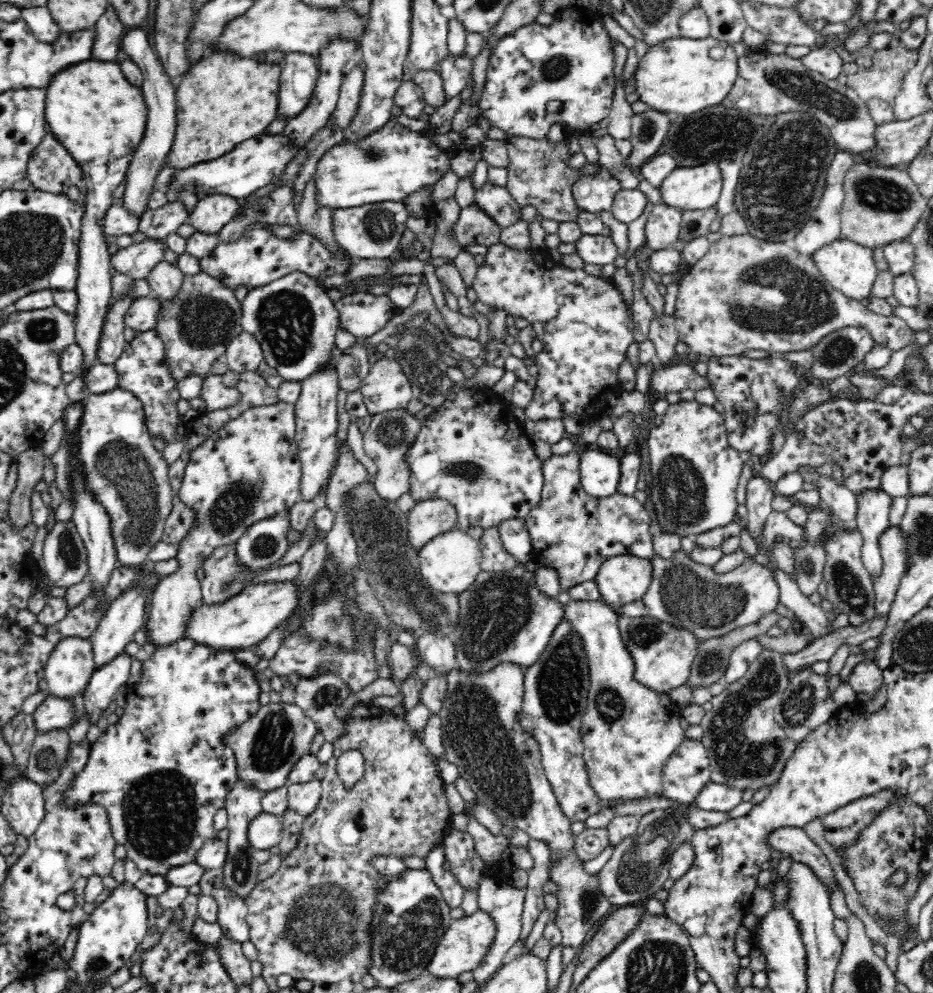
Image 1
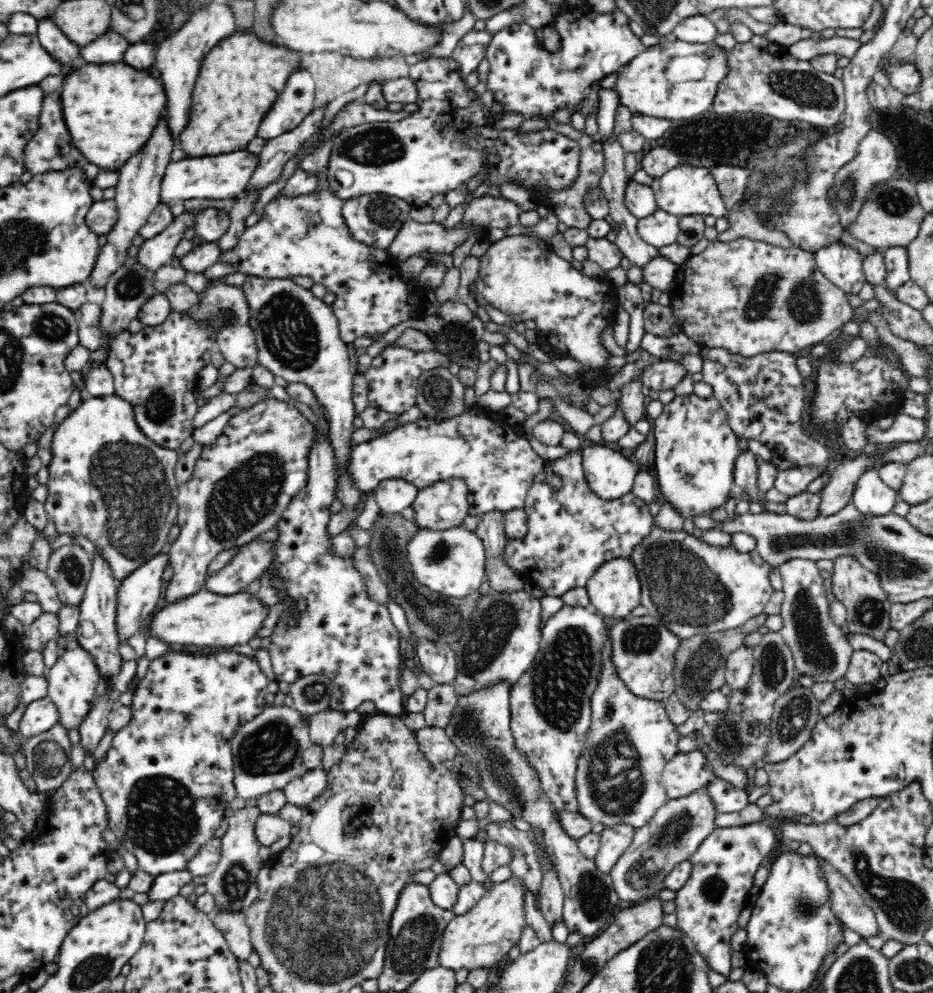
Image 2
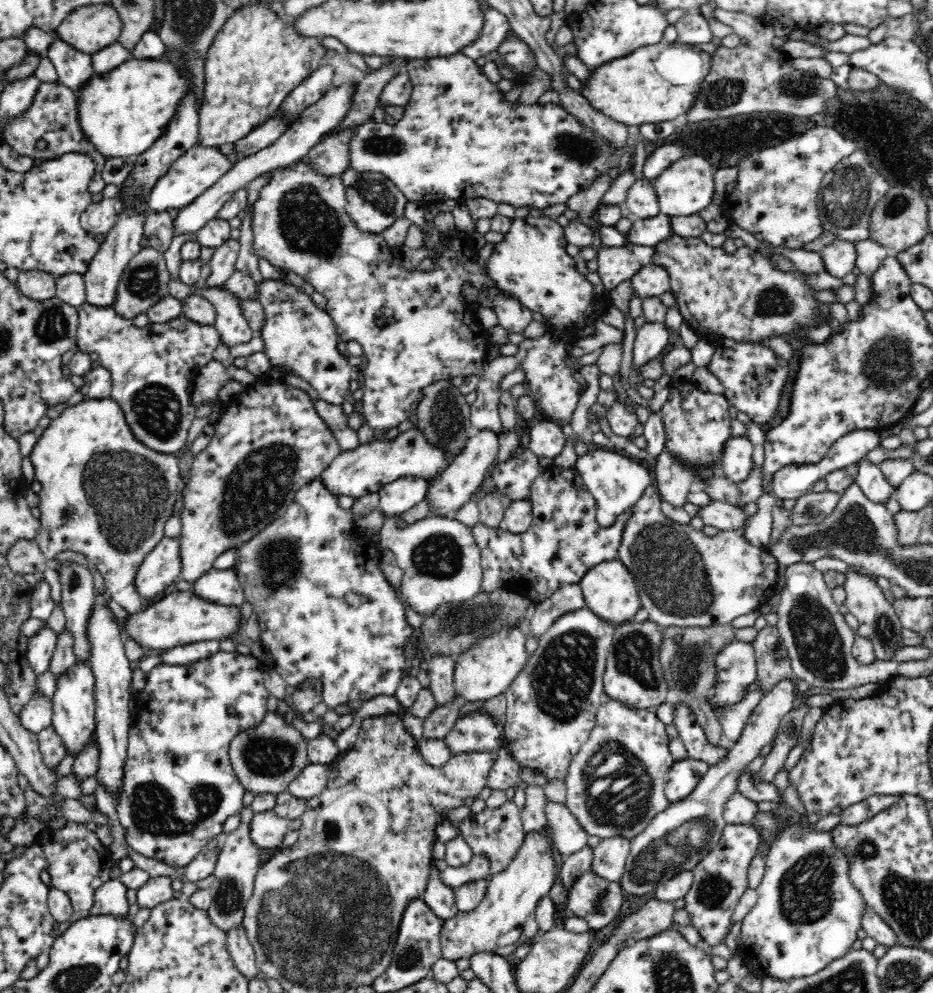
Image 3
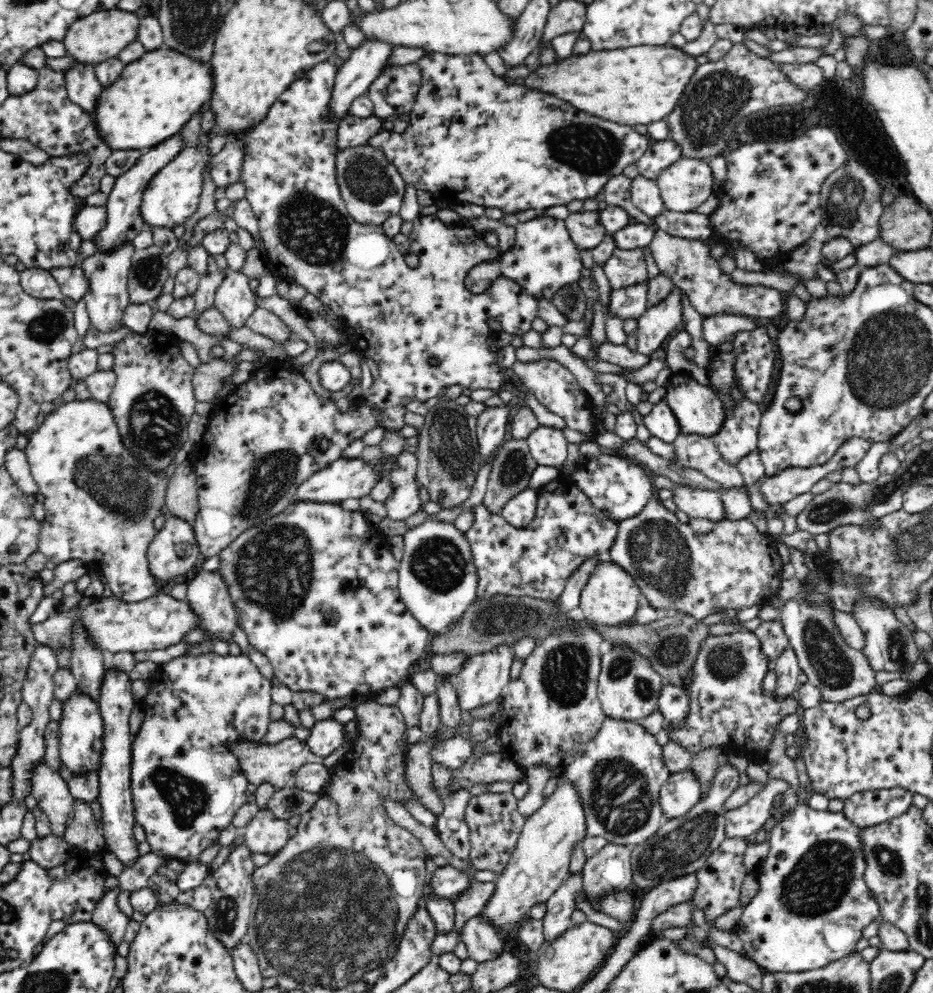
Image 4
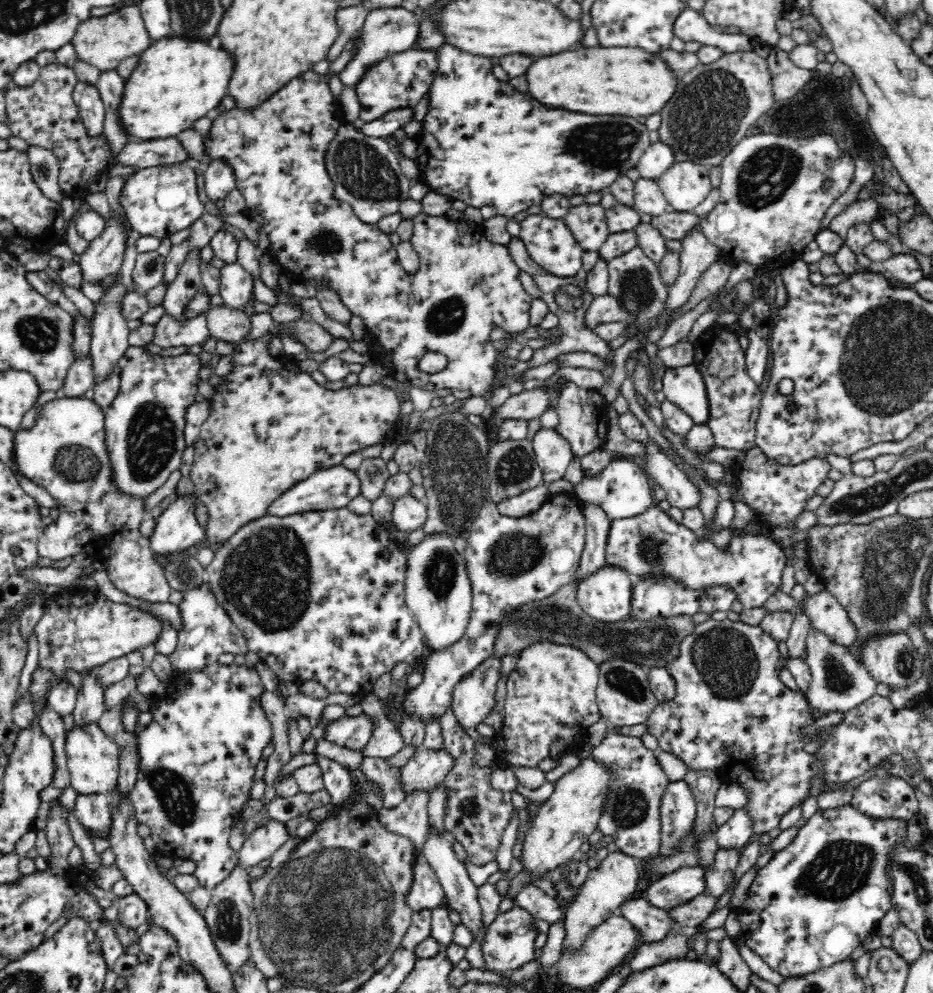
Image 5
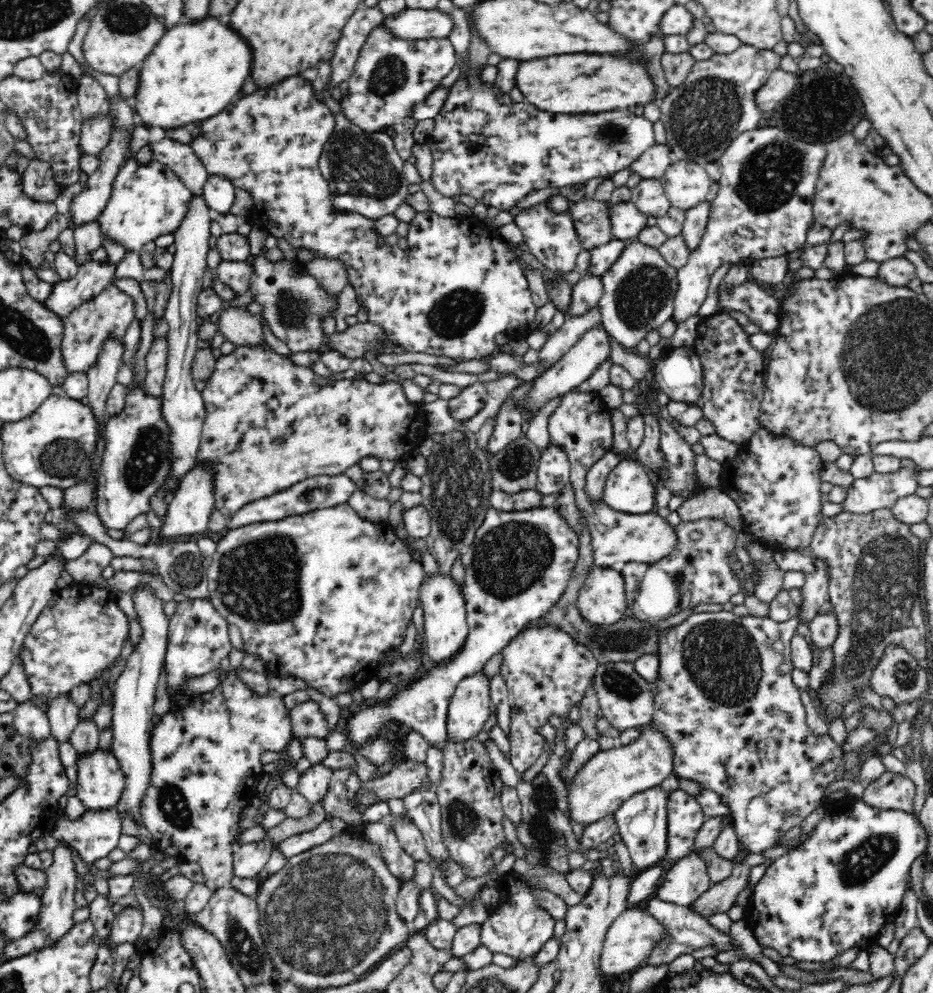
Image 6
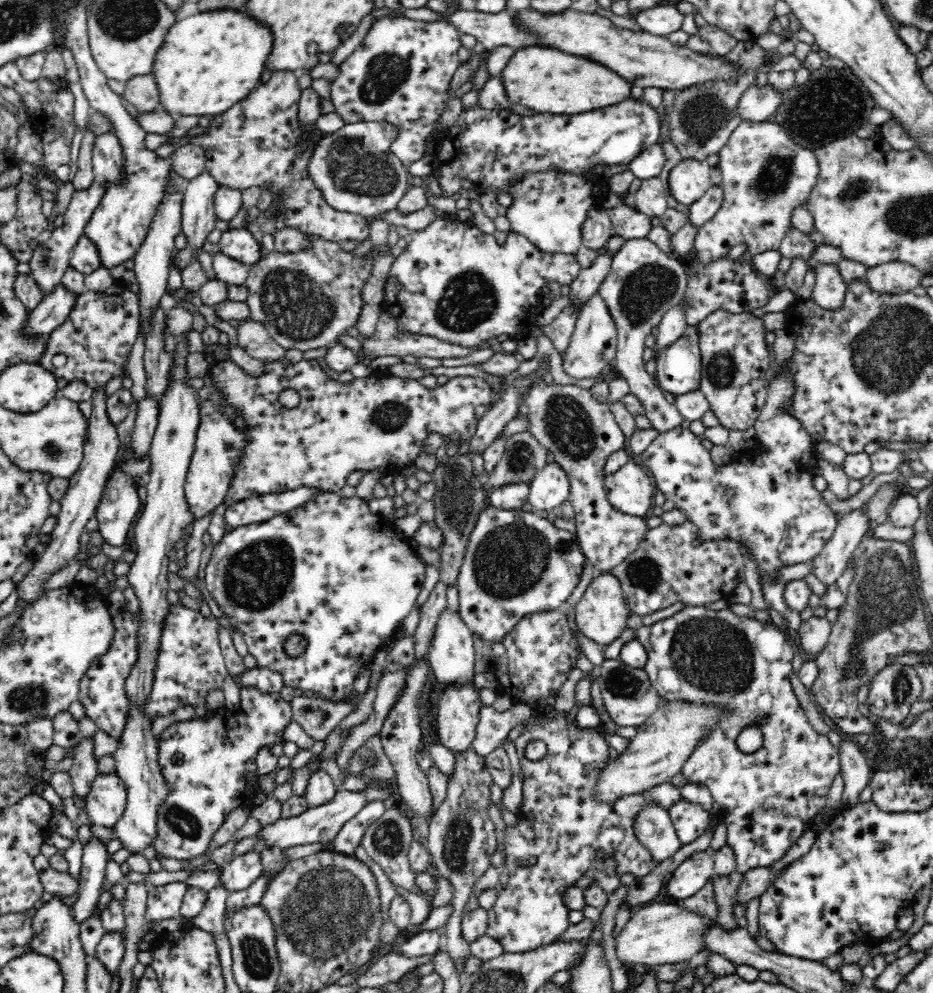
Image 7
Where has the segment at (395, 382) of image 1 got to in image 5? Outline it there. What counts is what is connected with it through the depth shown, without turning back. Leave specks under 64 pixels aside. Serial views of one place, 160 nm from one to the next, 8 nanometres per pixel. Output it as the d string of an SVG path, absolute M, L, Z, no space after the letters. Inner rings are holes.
M309 71L300 77L289 80L278 92L275 92L266 102L256 107L255 110L244 111L234 107L228 112L213 117L209 137L205 143L210 158L213 160L223 158L234 169L237 188L240 189L245 199L244 213L249 216L250 220L258 222L259 230L267 234L270 240L268 252L273 262L276 262L281 267L281 274L290 277L292 280L298 279L308 283L314 281L315 284L313 286L316 286L316 288L324 285L336 292L340 300L346 305L346 308L353 314L354 321L358 318L362 320L363 330L361 332L368 336L369 342L367 344L370 348L368 352L377 356L380 366L388 369L388 376L398 380L398 382L430 392L436 392L442 390L442 388L456 388L458 390L470 390L473 396L484 397L490 395L492 388L494 388L494 382L497 382L500 377L500 367L496 362L498 350L490 341L492 329L495 326L500 326L507 333L517 334L530 327L528 312L533 298L519 279L520 267L512 260L506 245L496 244L486 239L483 235L482 225L468 224L466 222L453 223L445 215L432 216L422 212L411 219L413 221L413 234L409 239L413 249L418 253L419 269L414 274L406 273L402 265L400 265L400 261L398 261L396 247L390 243L389 235L382 232L377 223L366 224L362 222L347 203L341 203L336 199L336 194L334 194L335 186L326 168L326 156L331 142L335 139L338 129L342 126L342 122L345 122L345 118L338 99L332 95L328 87L328 77ZM430 351L442 352L442 354L447 356L448 363L438 374L427 373L418 366L422 356Z

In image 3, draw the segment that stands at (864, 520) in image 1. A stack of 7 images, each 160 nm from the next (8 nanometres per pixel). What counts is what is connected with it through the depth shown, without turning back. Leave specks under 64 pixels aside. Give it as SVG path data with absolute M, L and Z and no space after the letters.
M862 462L860 464L855 484L868 499L884 506L895 491L895 488L887 482L879 466L875 466L870 462Z

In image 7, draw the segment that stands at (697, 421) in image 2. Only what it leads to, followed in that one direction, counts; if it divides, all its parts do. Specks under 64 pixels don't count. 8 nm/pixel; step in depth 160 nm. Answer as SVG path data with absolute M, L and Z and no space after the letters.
M688 325L676 342L658 353L654 373L660 390L675 397L700 388L701 352L697 325Z

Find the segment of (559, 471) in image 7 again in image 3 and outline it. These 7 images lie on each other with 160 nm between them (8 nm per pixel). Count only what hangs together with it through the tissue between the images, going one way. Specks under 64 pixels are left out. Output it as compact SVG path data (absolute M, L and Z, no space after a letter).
M541 420L529 431L529 450L545 463L551 462L555 456L558 456L566 444L567 438L564 435L563 428L554 420Z

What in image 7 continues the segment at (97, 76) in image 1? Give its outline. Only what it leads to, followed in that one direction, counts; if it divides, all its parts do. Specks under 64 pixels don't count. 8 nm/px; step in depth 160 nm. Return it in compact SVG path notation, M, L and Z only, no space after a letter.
M220 9L176 21L157 51L152 75L160 97L159 110L178 116L219 115L259 83L272 50L272 32L244 12Z

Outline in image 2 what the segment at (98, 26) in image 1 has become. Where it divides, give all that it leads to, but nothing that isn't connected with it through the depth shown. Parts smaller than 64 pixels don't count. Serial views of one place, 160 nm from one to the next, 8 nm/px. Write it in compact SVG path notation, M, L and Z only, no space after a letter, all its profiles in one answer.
M111 26L86 46L79 46L84 63L111 64L123 61L124 52L130 48L127 38L118 34Z

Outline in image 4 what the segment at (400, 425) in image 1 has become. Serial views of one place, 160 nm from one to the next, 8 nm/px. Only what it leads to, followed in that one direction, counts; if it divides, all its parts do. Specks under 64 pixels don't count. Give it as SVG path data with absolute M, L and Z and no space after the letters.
M412 448L405 449L398 457L394 472L388 476L393 489L385 500L387 516L392 520L406 520L420 510L420 489L417 480L417 461Z

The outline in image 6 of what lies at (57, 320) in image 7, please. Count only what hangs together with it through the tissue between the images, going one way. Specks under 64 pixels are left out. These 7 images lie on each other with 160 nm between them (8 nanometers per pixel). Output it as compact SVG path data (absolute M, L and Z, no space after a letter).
M109 258L79 263L78 272L70 280L56 283L43 303L58 316L67 317L78 305L92 300L113 282L116 266Z

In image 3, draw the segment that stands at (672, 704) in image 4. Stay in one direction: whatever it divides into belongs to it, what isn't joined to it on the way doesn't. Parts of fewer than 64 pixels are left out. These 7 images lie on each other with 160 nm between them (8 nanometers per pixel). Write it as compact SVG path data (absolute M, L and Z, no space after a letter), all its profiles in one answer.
M677 704L675 710L674 725L678 729L679 739L687 748L688 757L703 760L708 766L722 762L729 750L710 744L704 729L698 724L696 715L686 705Z

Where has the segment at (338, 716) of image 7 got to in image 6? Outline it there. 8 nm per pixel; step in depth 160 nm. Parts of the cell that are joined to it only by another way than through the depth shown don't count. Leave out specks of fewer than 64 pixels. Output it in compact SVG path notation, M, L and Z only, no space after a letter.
M312 700L297 703L289 710L290 726L294 737L325 739L327 722L317 703Z

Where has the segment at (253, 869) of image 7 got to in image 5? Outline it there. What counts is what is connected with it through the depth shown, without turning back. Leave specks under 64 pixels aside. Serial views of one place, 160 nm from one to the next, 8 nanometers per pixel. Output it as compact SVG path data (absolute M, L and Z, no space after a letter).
M269 818L250 833L238 851L239 863L242 866L255 867L261 860L268 860L287 843L290 833L284 822Z

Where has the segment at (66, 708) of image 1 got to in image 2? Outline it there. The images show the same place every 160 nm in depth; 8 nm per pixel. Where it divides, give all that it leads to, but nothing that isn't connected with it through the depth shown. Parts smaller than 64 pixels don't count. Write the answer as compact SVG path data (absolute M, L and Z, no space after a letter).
M47 696L27 699L25 712L19 722L19 734L26 740L50 730L59 723L59 712L54 701Z

